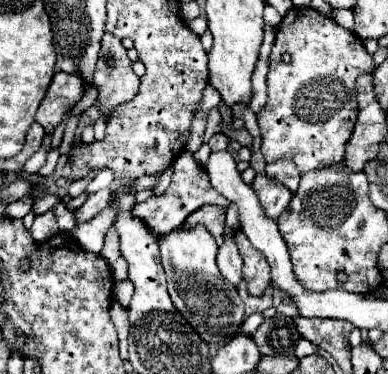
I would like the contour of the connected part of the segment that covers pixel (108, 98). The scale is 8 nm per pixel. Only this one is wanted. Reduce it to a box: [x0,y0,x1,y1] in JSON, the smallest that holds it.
[93,34,139,114]

